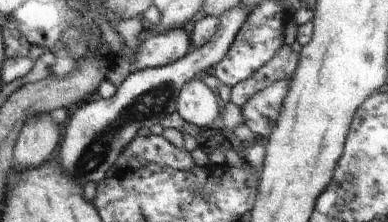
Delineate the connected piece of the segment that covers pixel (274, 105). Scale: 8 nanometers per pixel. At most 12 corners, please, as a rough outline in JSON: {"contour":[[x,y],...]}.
{"contour":[[282,78],[240,106],[258,138],[272,134],[290,79]]}

